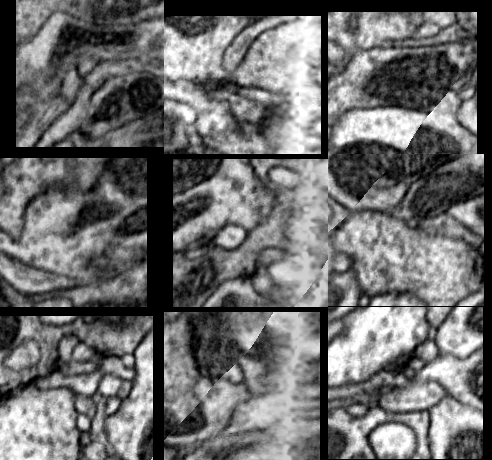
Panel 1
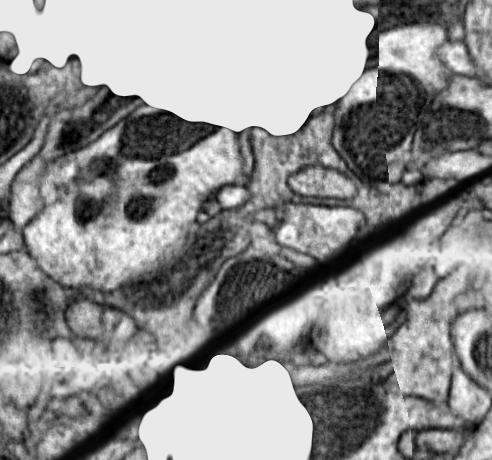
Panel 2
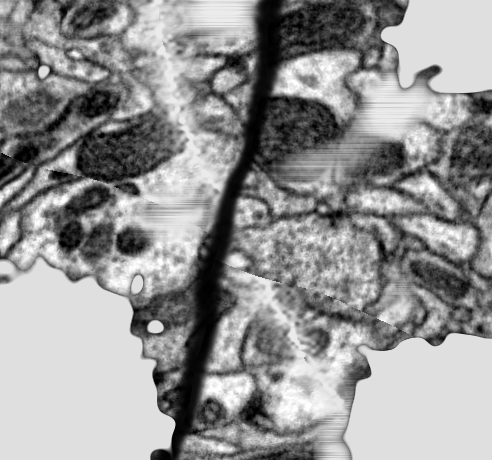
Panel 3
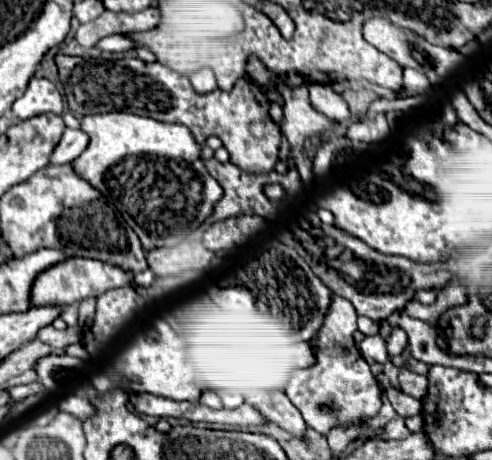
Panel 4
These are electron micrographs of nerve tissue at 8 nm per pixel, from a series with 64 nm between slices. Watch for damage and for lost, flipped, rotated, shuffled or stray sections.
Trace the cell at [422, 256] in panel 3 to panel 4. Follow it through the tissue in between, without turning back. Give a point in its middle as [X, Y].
[16, 370]

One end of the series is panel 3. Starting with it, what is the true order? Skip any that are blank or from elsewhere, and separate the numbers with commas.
3, 2, 4, 1

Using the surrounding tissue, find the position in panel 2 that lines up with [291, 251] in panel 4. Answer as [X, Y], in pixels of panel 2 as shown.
[233, 258]

